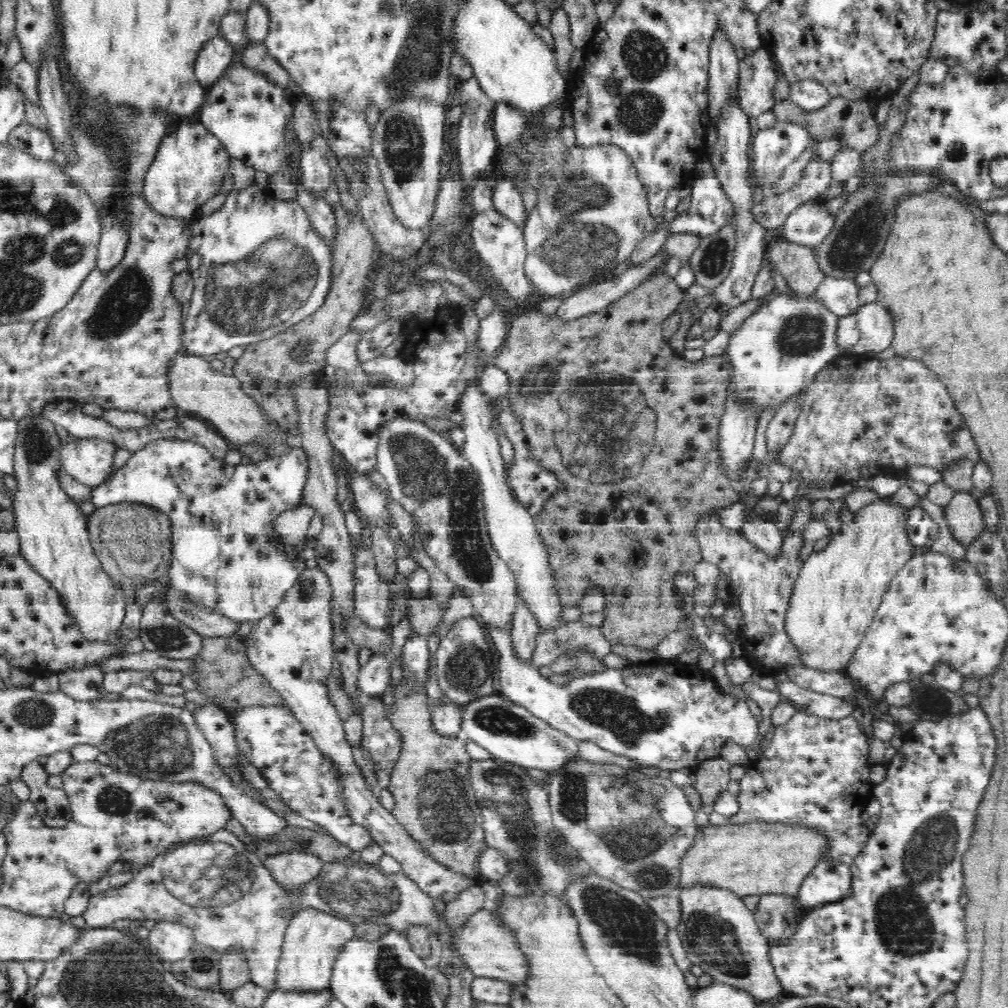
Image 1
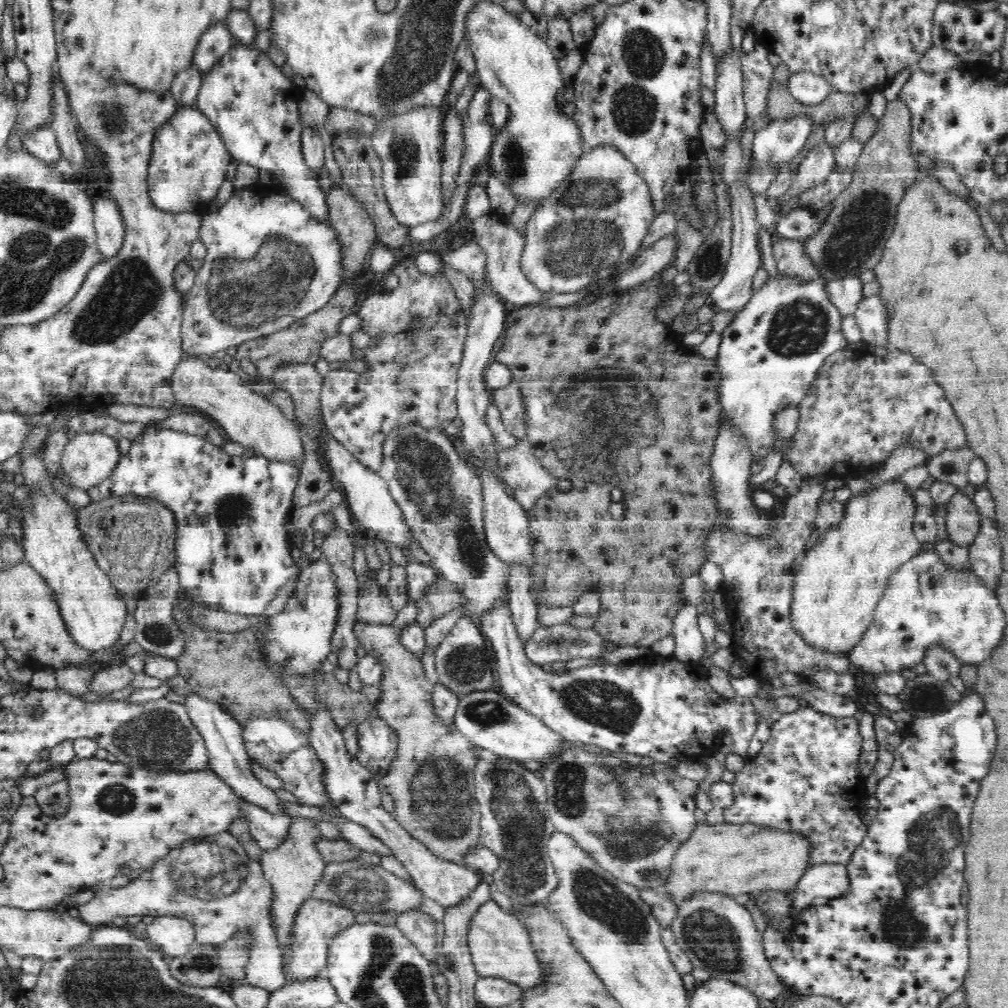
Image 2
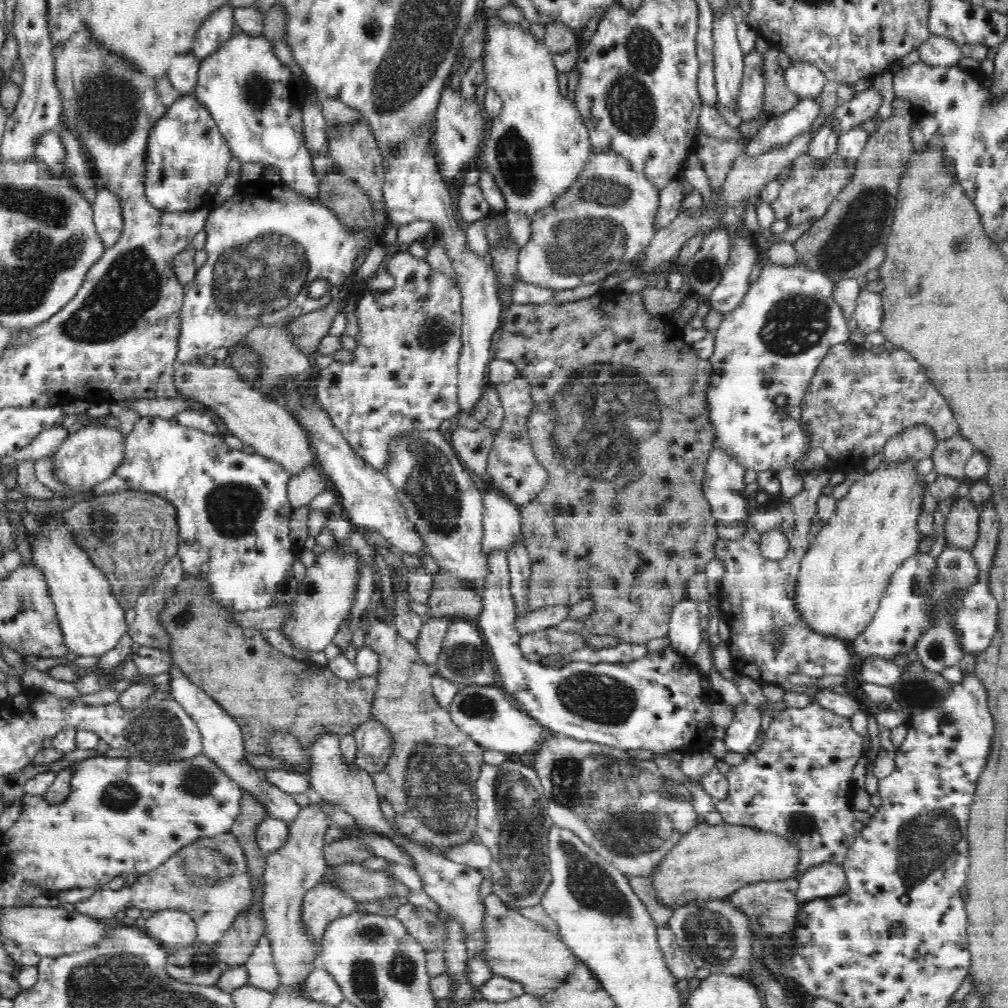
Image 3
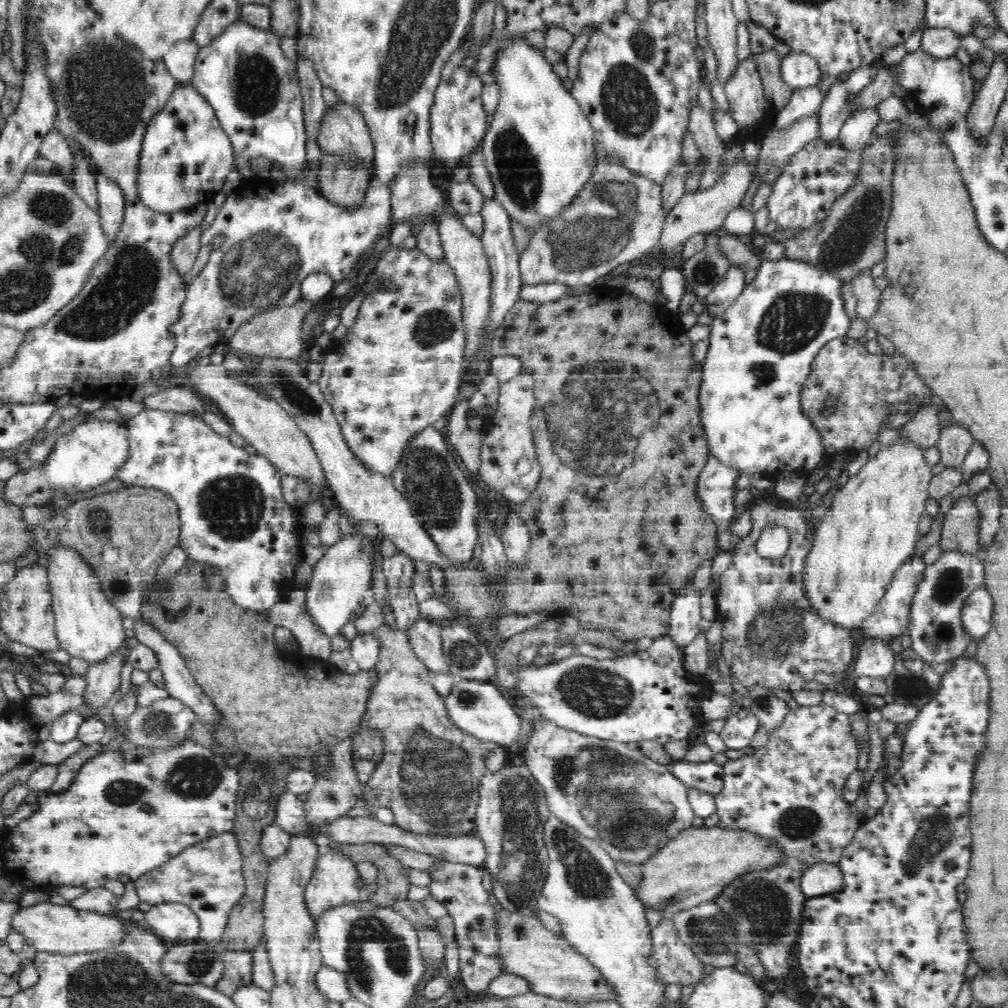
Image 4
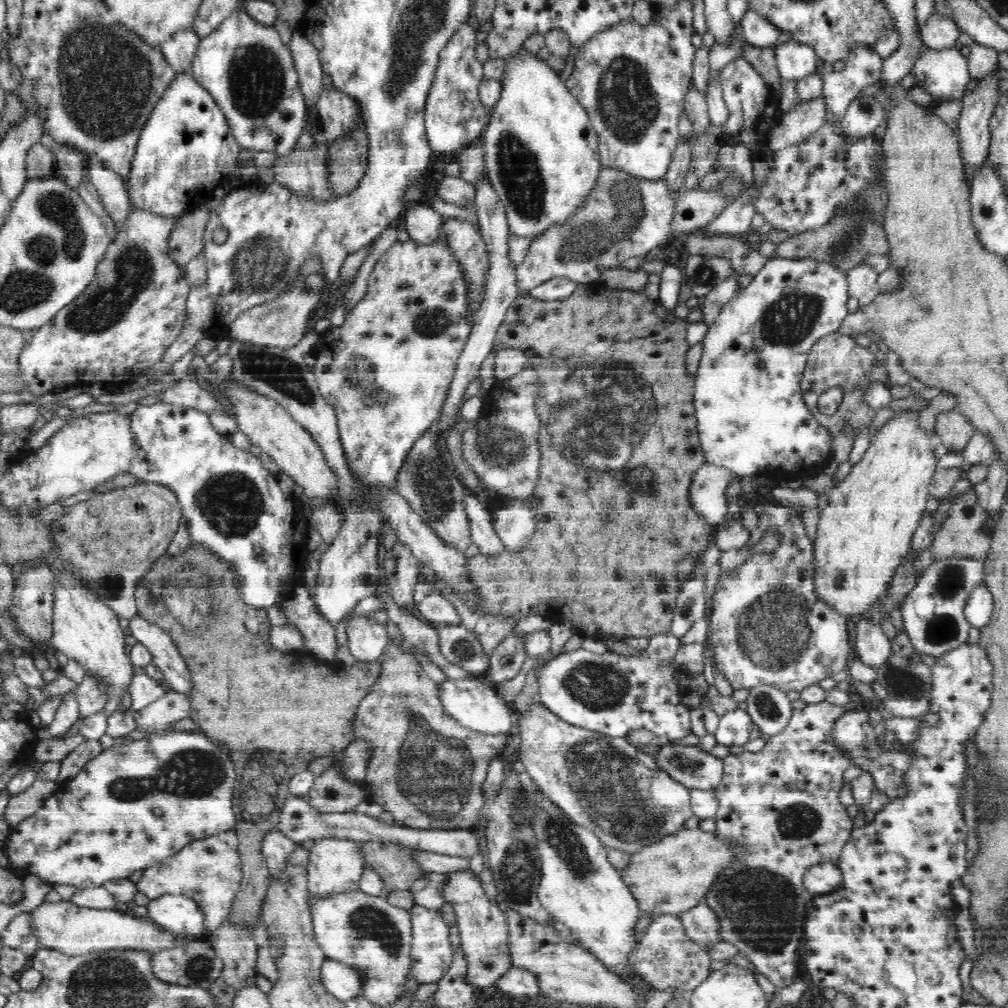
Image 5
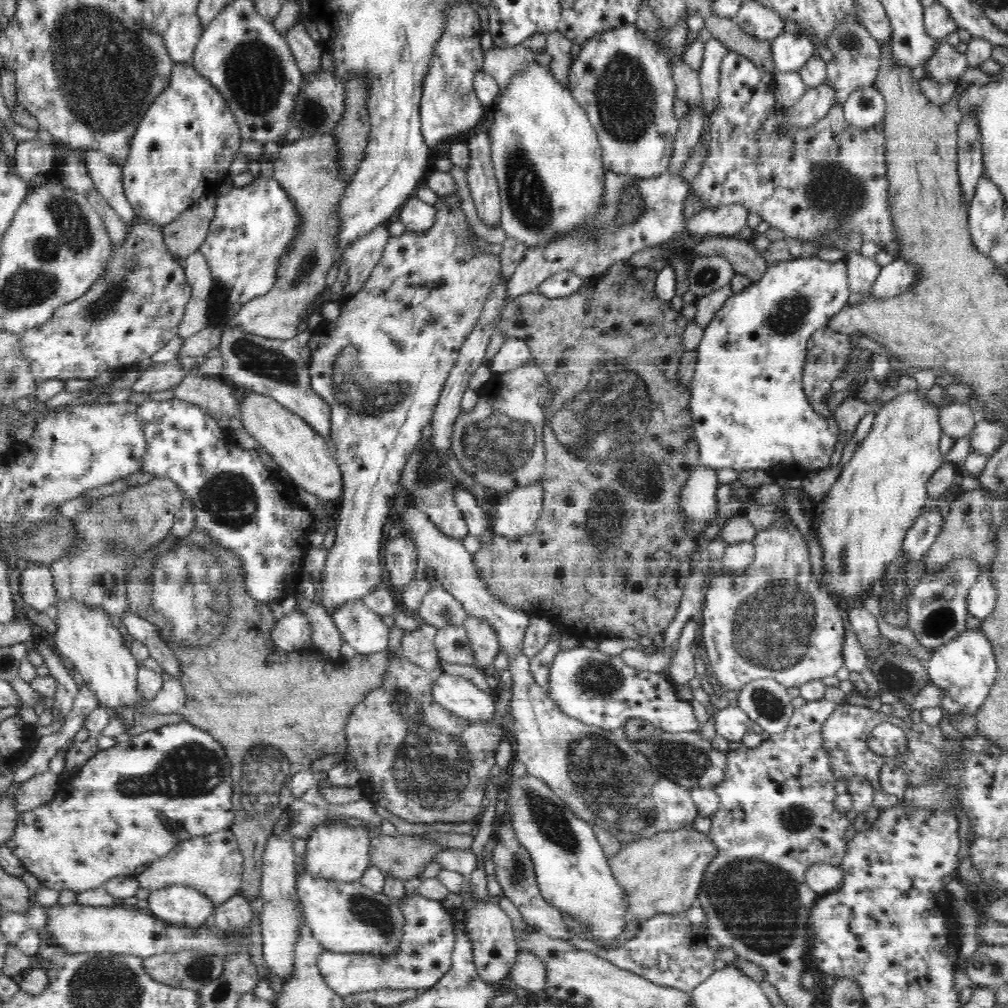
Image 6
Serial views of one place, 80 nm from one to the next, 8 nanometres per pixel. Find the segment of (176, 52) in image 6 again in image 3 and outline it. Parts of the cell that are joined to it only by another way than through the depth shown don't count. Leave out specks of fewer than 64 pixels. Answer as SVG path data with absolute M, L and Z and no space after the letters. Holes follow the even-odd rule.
M194 51L189 54L178 54L169 68L168 77L170 84L179 95L187 95L194 92L197 83L199 60L195 58Z

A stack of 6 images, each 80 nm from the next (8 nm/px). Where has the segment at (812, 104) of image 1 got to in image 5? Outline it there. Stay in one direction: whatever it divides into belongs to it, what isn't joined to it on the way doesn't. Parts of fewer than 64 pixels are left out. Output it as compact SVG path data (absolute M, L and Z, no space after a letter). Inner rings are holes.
M784 42L775 49L775 63L781 77L800 82L820 67L817 64L817 56L810 46L803 46L798 42Z

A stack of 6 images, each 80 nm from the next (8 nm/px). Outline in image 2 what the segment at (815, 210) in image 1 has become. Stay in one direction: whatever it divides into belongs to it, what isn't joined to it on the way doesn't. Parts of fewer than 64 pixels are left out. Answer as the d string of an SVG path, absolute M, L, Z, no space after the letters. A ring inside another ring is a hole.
M798 208L798 210L780 217L775 226L775 237L794 239L801 243L807 241L822 224L815 216L816 211L814 210Z

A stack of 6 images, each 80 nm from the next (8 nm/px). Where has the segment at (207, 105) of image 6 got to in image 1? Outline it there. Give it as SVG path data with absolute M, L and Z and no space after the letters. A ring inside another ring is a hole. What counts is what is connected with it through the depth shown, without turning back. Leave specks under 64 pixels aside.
M198 118L194 120L177 119L175 122L176 130L162 137L157 154L146 171L142 196L146 199L147 206L155 214L188 220L195 217L194 214L206 201L219 193L224 174L230 171L231 156L223 147L220 139L208 132Z

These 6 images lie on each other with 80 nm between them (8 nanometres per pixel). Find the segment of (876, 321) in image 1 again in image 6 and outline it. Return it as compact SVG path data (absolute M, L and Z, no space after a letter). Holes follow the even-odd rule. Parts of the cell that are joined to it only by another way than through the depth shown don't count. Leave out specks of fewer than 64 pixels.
M851 252L846 260L850 292L869 294L882 266L876 259Z

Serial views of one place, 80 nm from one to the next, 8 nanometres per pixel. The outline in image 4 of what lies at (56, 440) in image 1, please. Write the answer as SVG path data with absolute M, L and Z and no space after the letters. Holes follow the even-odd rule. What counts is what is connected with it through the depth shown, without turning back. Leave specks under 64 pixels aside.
M66 546L50 548L50 554L52 560L48 564L48 580L59 648L66 650L71 657L86 660L89 665L106 660L125 642L125 629L122 627L124 616L102 592L101 580L85 563L80 552L68 550Z

